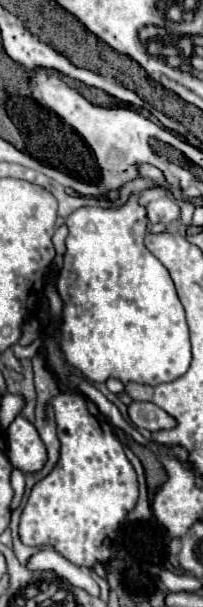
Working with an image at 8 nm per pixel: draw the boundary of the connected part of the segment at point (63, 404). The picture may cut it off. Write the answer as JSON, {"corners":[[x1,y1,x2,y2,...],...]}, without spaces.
{"corners":[[58,394,52,400,58,438,60,438,60,458,48,476,38,480,30,492,30,500,24,506,20,518,20,540,26,546,54,546,66,560,80,568,94,570,96,564,108,564,114,556,114,550,104,550,108,540,114,540,126,516,136,508,138,502,138,480,130,460,124,456,124,448,114,434,108,418,98,410,98,406,82,394]]}

